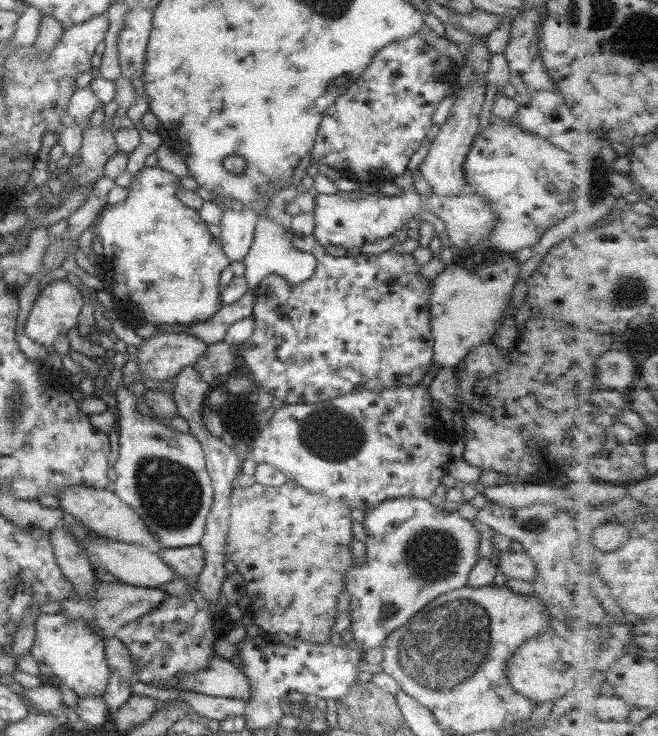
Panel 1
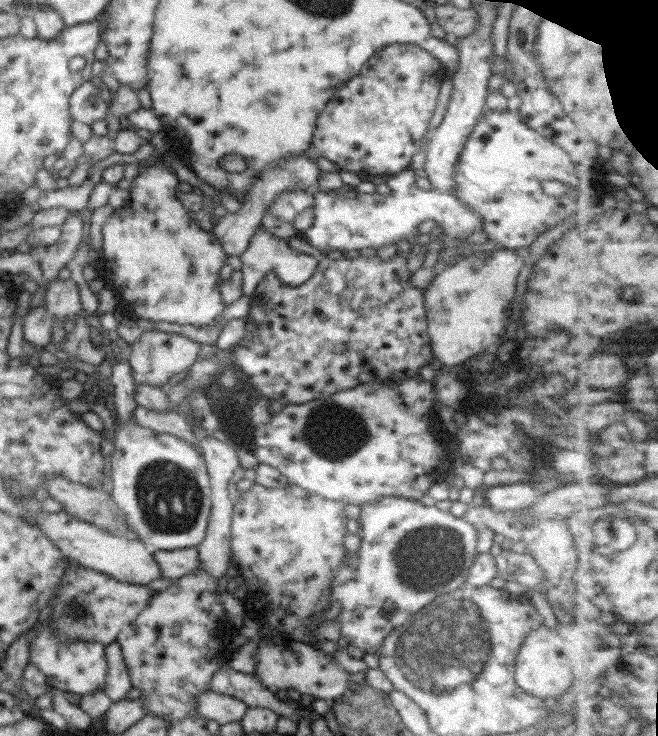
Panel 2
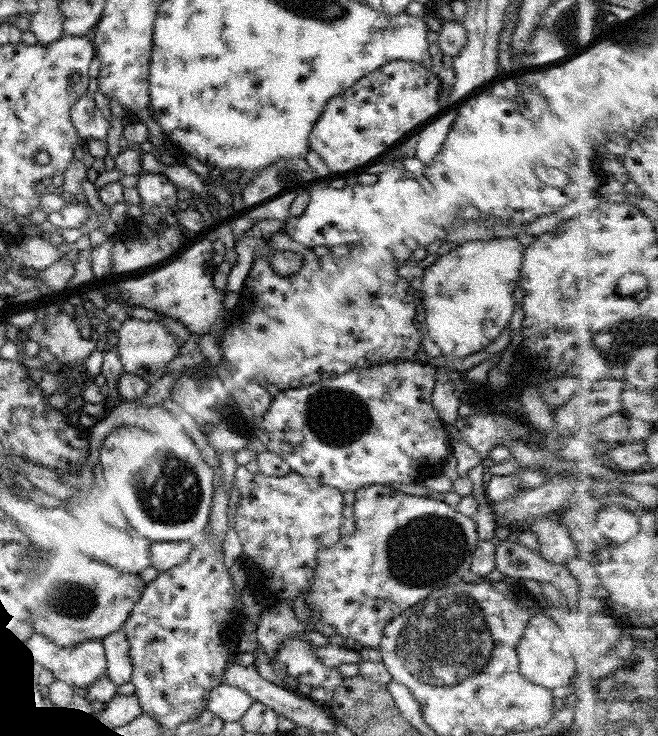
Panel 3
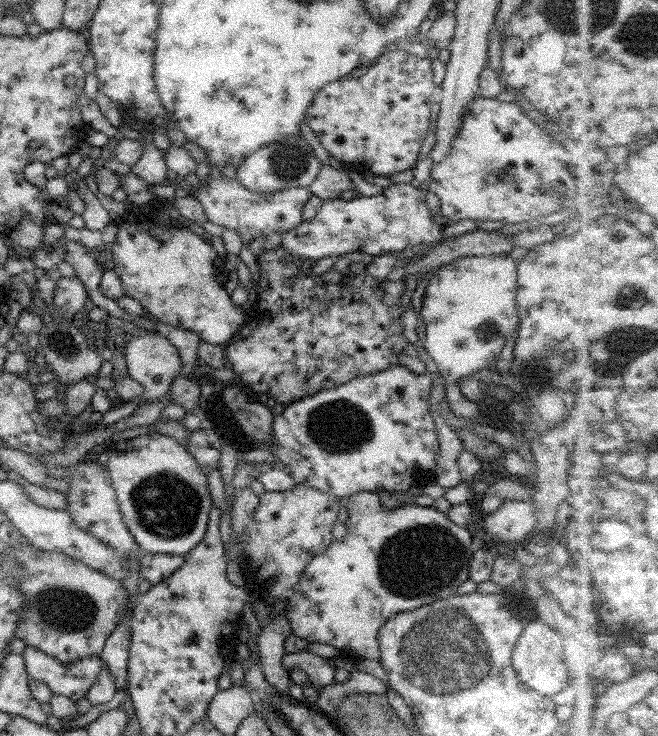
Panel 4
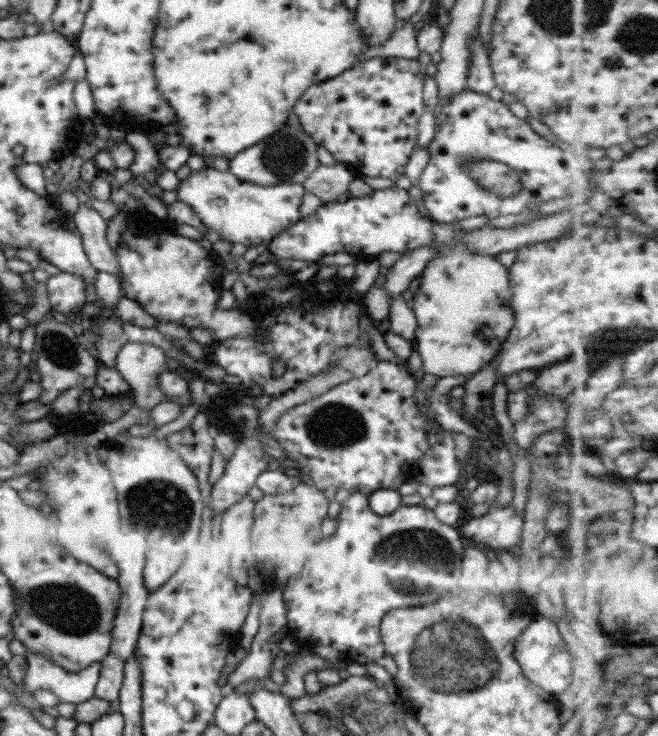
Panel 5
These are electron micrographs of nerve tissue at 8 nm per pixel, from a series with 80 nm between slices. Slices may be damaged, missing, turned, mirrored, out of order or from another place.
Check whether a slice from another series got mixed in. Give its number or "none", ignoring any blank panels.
none

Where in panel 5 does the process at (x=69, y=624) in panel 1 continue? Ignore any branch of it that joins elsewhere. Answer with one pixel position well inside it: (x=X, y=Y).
(x=75, y=687)

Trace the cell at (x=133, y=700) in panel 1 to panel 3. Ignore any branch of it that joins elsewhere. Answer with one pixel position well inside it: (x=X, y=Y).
(x=121, y=709)

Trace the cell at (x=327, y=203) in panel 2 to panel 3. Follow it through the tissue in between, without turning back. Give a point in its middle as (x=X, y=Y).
(x=370, y=214)

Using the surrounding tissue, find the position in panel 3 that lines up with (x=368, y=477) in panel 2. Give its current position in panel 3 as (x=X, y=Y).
(x=369, y=467)

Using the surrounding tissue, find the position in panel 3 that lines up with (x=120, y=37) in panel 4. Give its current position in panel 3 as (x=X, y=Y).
(x=119, y=47)

